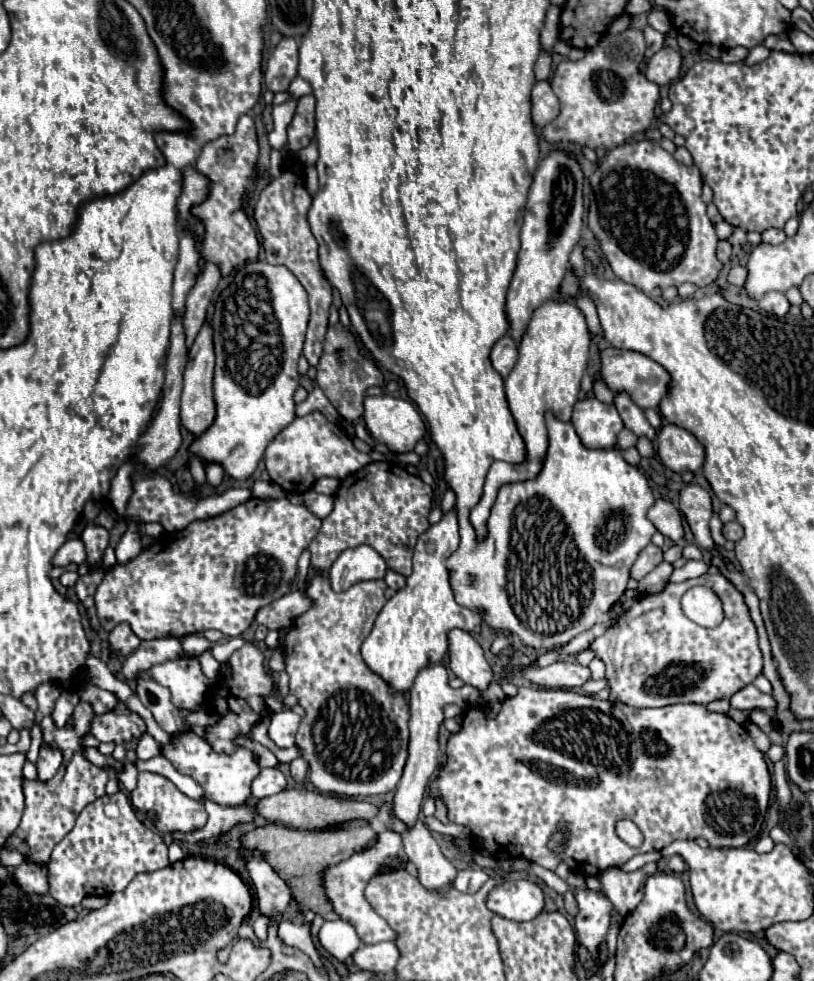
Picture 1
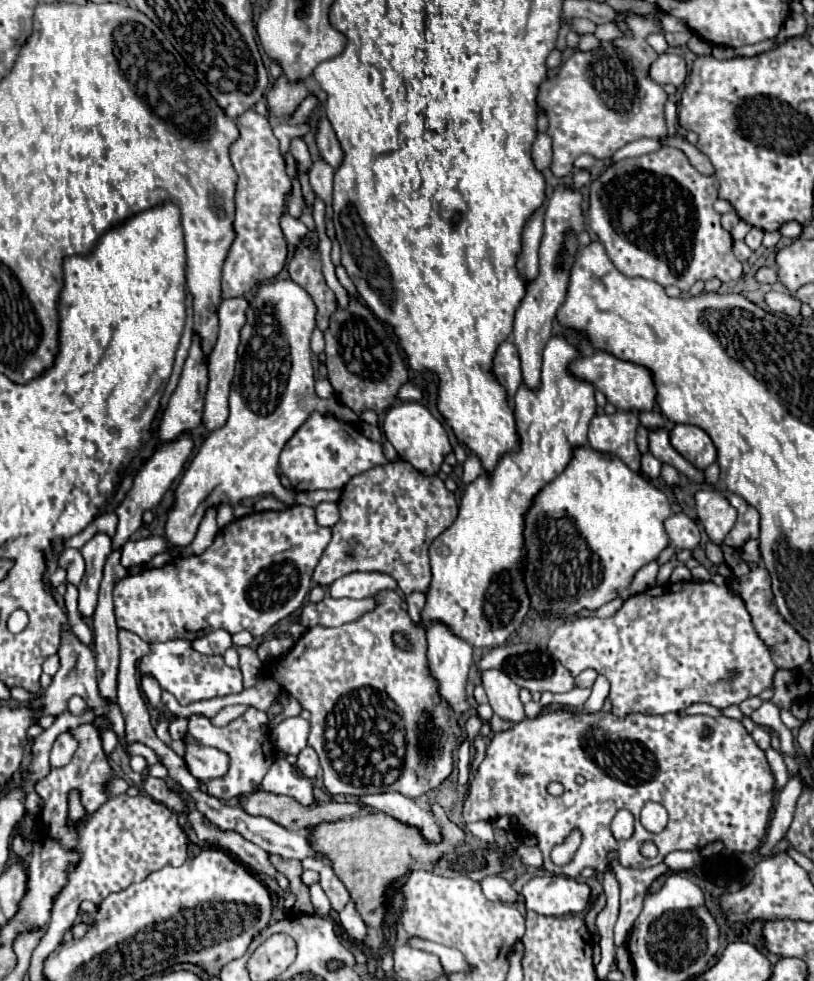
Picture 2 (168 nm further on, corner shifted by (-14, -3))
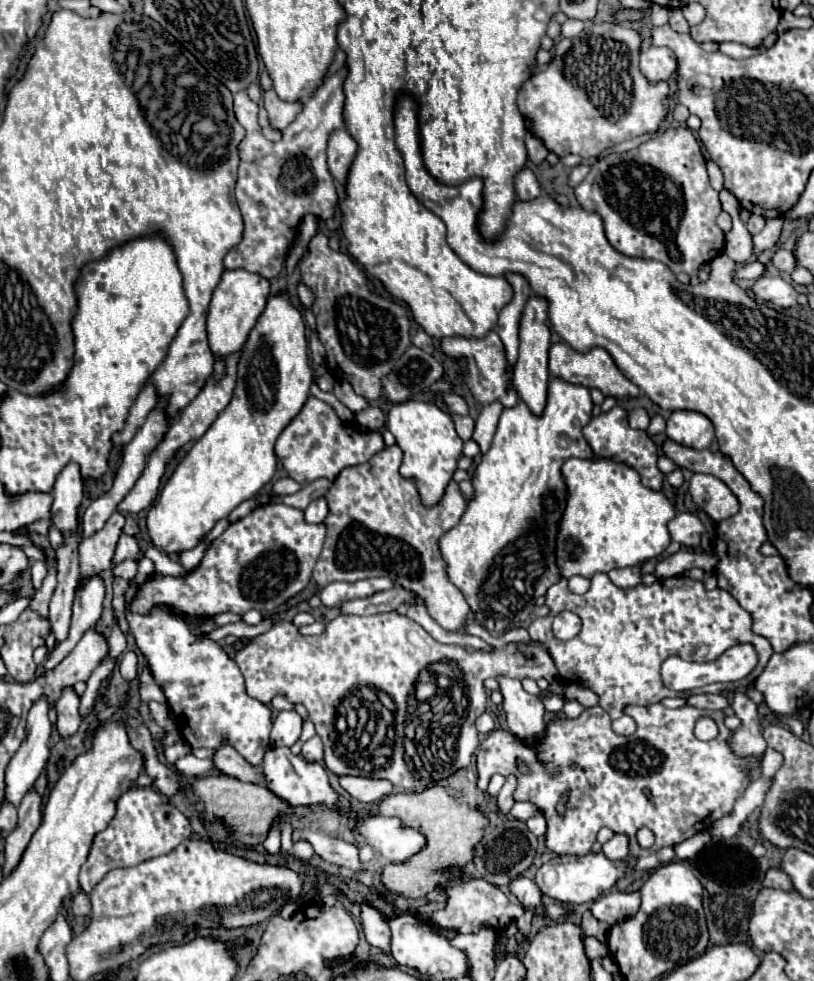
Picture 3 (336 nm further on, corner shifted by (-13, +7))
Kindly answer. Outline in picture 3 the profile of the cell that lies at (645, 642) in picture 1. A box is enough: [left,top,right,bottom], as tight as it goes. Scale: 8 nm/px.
[529,574,773,736]

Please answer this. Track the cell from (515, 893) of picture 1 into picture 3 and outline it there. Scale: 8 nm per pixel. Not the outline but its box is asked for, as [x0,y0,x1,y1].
[535,854,625,904]

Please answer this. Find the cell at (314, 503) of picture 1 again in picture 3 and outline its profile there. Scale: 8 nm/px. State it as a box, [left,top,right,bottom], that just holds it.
[305,498,329,524]

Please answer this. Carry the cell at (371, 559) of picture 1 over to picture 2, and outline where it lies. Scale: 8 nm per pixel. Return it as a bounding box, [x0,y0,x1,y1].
[330,574,396,598]

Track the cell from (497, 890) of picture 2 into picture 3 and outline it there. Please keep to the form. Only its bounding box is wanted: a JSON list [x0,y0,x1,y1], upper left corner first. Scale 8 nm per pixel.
[509,876,541,910]

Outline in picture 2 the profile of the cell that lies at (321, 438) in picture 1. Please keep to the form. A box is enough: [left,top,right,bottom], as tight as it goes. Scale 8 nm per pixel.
[279,412,388,492]

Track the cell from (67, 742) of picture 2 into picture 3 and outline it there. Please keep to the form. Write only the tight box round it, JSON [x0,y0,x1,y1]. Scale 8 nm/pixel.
[57,688,81,738]

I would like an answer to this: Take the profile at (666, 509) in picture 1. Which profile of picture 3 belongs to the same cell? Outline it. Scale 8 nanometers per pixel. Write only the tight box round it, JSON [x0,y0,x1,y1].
[667,512,703,548]

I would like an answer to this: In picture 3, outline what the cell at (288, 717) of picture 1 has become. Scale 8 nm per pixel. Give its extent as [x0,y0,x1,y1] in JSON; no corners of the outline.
[271,710,303,746]

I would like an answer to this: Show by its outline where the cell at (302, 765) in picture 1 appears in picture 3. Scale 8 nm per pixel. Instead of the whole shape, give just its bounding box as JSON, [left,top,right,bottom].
[301,736,323,762]

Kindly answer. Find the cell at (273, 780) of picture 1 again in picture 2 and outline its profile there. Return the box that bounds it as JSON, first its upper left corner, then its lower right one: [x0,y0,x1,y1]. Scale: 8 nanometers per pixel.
[262,758,314,806]

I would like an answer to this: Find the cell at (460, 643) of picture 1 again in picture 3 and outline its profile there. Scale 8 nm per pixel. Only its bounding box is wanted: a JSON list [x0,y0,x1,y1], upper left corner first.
[497,676,545,740]

